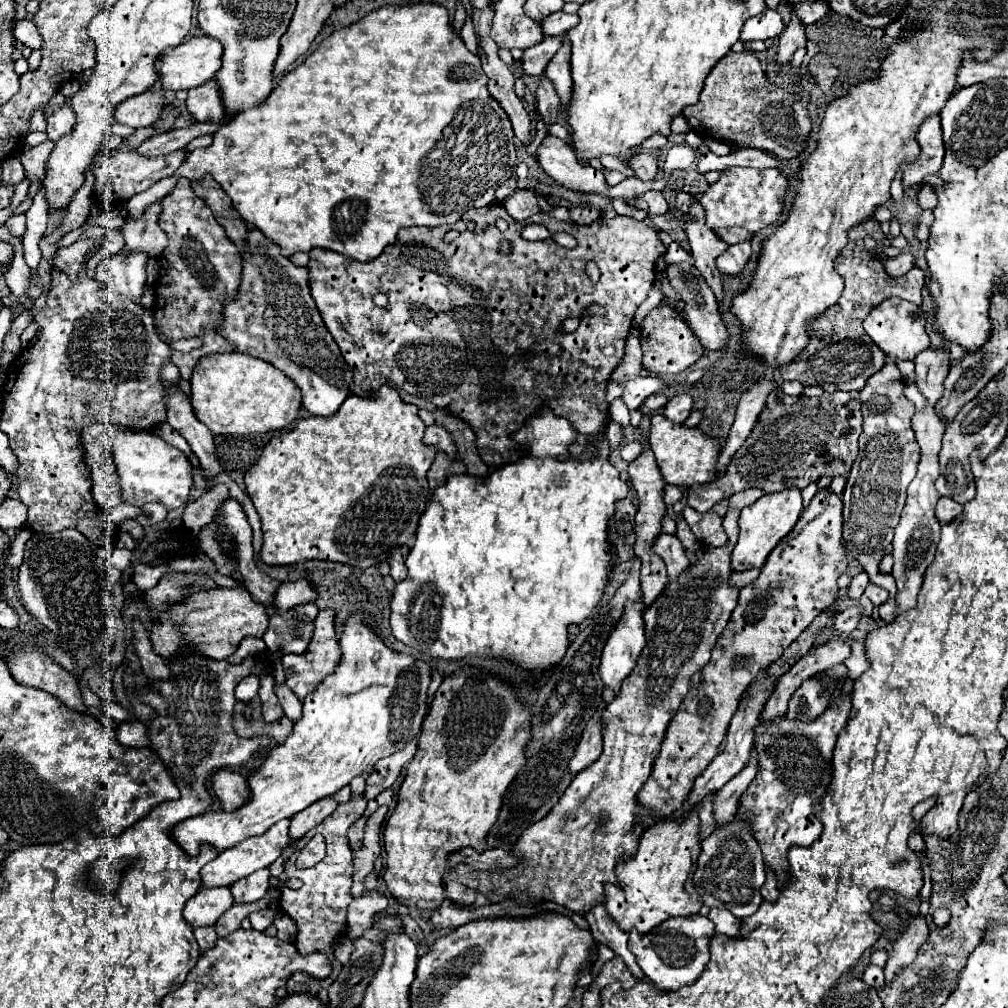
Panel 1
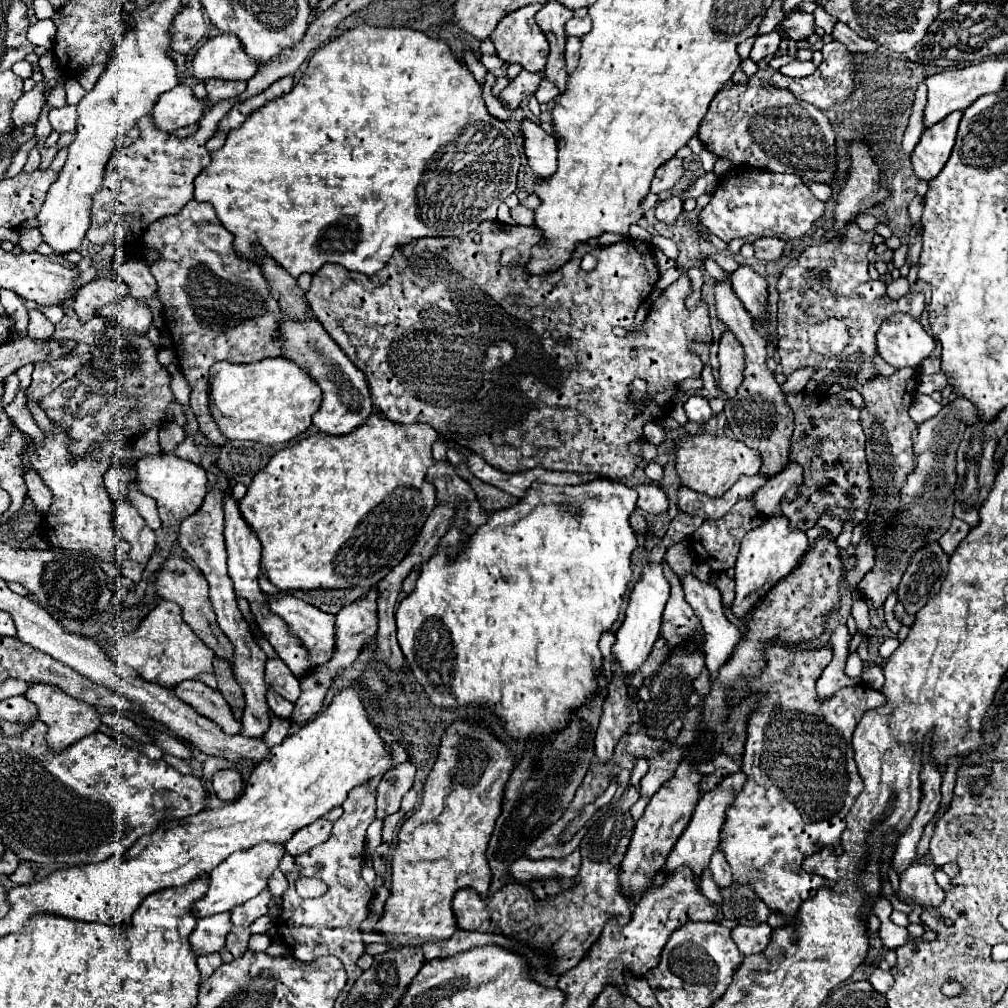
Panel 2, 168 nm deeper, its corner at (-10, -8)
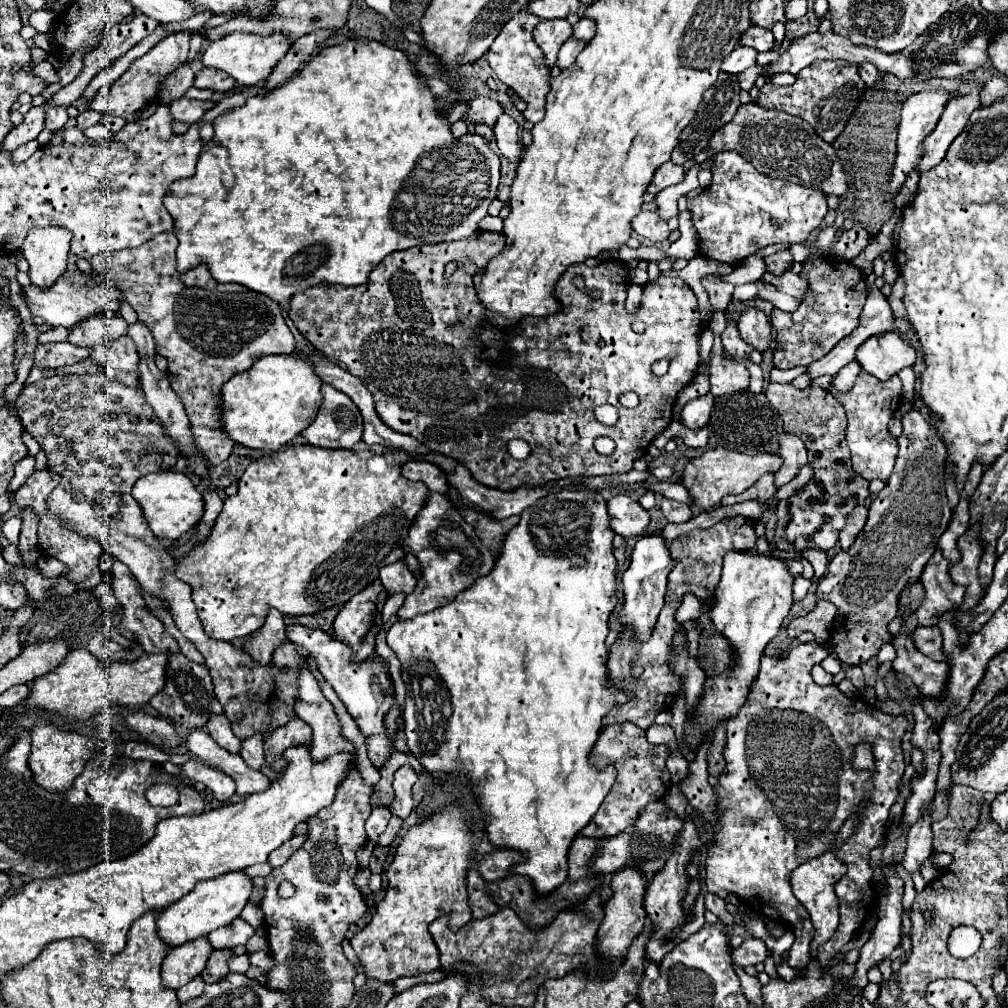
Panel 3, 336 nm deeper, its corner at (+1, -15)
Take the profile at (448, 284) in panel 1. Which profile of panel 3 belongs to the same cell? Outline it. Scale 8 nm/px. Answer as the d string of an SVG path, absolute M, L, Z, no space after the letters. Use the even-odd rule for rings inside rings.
M478 230L466 240L392 252L372 270L368 284L362 284L360 288L308 288L308 292L300 292L290 300L288 316L300 334L310 340L322 356L332 360L332 352L336 352L336 364L366 384L374 396L376 412L386 426L400 434L414 436L422 444L428 444L432 452L464 464L472 472L474 480L484 486L514 490L520 484L540 486L562 478L630 472L634 460L644 456L650 442L670 424L678 392L696 376L700 364L698 338L704 322L694 292L680 278L658 276L644 286L638 310L628 314L624 308L628 288L626 264L622 266L622 262L616 260L602 262L596 268L578 264L572 266L570 272L566 272L556 284L556 296L562 302L562 312L546 318L524 318L518 328L508 332L508 336L520 336L518 340L526 342L526 346L512 338L502 364L482 362L478 360L482 348L478 344L476 328L484 320L484 306L476 298L472 276L484 268L488 260L502 250L502 246L502 234ZM448 262L458 264L450 278L444 276L444 266ZM576 276L584 278L588 290L600 290L600 300L590 300L590 296L578 290L574 286ZM634 320L642 320L646 324L642 334L632 332ZM600 340L604 346L598 344ZM662 358L670 360L670 368L662 378L656 378L650 366ZM630 390L640 396L640 404L632 410L622 408L618 402L620 394ZM602 404L620 408L620 418L614 426L604 426L596 420L594 408ZM598 436L610 436L616 442L616 452L600 456L594 450L594 440ZM512 438L522 438L532 446L526 460L506 458L506 444Z

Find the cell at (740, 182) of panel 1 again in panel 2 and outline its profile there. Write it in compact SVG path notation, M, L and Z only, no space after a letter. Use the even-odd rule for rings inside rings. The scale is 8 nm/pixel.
M738 166L731 177L721 179L711 201L701 209L699 221L723 241L737 237L779 237L787 235L791 239L805 235L813 221L823 215L825 203L815 199L813 193L803 185L797 175L759 171L747 166Z

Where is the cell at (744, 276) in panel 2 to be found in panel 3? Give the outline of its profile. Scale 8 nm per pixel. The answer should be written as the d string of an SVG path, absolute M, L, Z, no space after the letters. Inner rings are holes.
M748 308L738 316L738 330L746 344L750 344L758 352L766 352L770 348L772 336L770 336L770 322L764 312L756 308Z

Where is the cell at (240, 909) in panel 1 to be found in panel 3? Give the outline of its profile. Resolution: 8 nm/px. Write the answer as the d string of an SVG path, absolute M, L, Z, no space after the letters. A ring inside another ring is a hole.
M212 952L212 956L208 958L208 964L206 968L202 970L202 980L206 984L214 984L214 982L220 982L226 974L228 974L228 958L232 956L232 952Z

